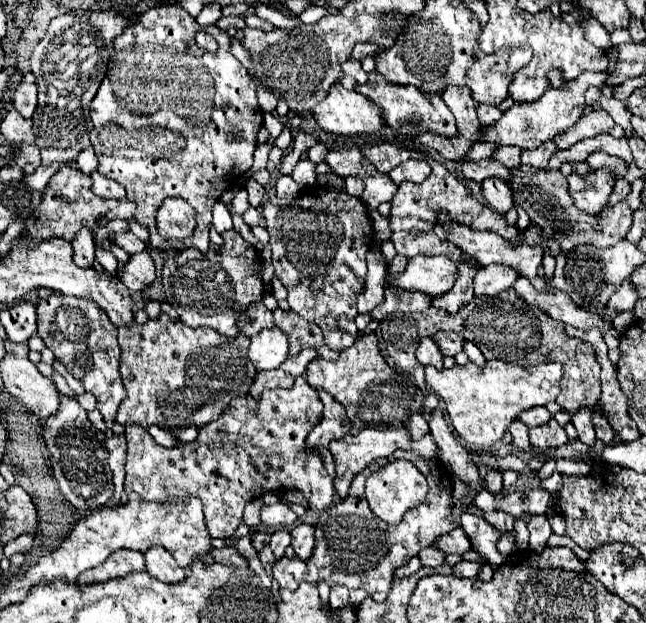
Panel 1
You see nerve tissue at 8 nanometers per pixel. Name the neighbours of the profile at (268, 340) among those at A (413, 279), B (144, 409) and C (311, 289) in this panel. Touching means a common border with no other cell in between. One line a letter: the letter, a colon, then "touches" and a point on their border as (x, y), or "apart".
A: apart
B: touches (249, 357)
C: apart

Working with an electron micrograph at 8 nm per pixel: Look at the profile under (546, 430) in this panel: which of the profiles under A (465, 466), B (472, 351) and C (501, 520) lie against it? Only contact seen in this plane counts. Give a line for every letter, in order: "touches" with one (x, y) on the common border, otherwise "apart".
A: apart
B: apart
C: apart

